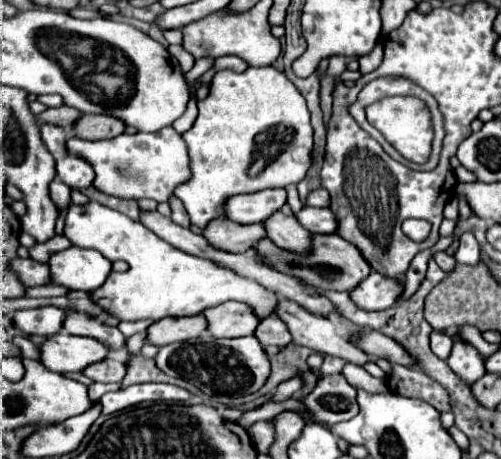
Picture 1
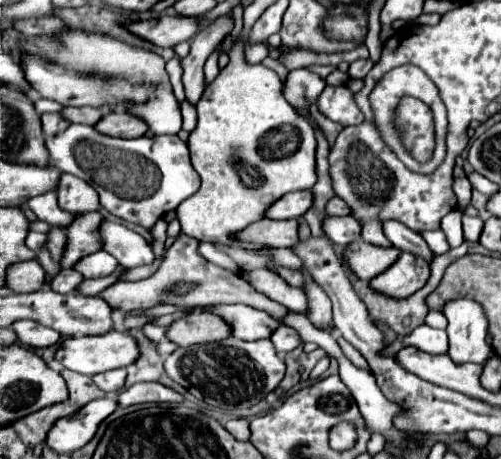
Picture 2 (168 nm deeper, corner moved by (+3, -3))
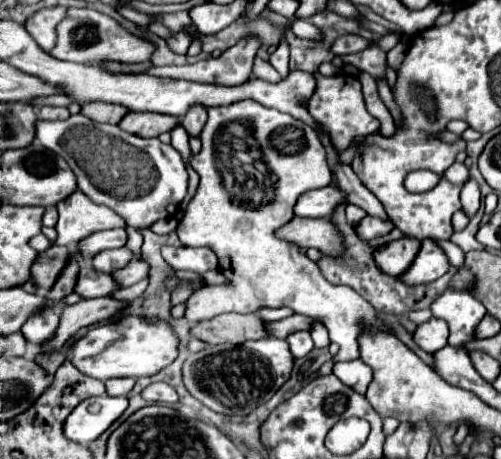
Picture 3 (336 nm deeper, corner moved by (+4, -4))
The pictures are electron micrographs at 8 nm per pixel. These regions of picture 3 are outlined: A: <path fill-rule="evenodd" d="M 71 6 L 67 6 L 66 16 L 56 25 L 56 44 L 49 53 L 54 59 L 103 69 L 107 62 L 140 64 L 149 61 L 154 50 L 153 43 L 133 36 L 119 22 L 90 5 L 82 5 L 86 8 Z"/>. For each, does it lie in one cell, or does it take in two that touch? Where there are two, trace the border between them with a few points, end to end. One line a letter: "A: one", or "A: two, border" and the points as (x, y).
A: one

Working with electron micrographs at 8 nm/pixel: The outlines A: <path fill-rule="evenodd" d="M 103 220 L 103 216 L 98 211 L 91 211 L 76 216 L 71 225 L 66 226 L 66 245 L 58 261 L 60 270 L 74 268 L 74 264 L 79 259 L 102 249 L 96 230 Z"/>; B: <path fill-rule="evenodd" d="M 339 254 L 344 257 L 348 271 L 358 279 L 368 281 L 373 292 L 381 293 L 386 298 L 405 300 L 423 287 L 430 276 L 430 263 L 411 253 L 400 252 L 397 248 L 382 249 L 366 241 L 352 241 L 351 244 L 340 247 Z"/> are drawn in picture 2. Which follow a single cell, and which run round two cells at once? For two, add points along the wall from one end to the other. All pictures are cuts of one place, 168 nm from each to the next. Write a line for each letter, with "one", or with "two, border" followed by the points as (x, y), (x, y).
A: one
B: two, border (400, 252), (389, 266), (376, 274), (368, 282)

